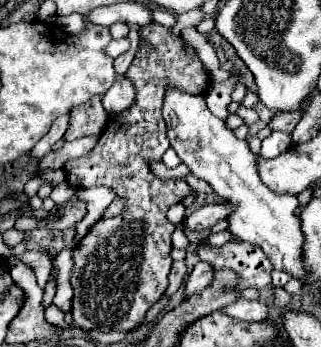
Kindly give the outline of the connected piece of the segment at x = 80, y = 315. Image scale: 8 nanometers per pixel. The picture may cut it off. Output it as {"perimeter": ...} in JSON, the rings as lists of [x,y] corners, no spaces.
{"perimeter":[[[159,23],[155,25],[145,25],[141,27],[141,37],[145,39],[147,45],[139,47],[127,77],[135,83],[137,87],[137,99],[135,105],[117,115],[117,117],[109,117],[105,131],[101,133],[95,149],[79,159],[71,159],[63,165],[67,183],[75,189],[85,189],[85,187],[109,187],[113,189],[113,193],[121,199],[125,199],[125,207],[123,213],[113,217],[113,219],[105,219],[105,221],[97,221],[91,231],[83,237],[83,241],[73,249],[73,273],[71,273],[71,287],[75,291],[73,295],[73,323],[77,327],[81,327],[83,331],[133,331],[135,327],[141,325],[145,313],[149,311],[149,307],[165,293],[167,289],[167,275],[171,269],[171,233],[175,229],[175,225],[167,219],[167,209],[175,203],[181,203],[187,195],[193,195],[193,189],[181,181],[181,179],[169,179],[169,181],[161,181],[157,179],[151,171],[149,171],[149,163],[147,161],[161,161],[163,153],[170,147],[166,136],[166,124],[161,117],[161,107],[163,107],[163,95],[165,95],[165,85],[173,85],[179,87],[187,93],[205,93],[209,87],[209,75],[203,67],[203,63],[199,61],[199,57],[195,55],[195,51],[179,37],[171,35],[171,29],[161,27]]]}

